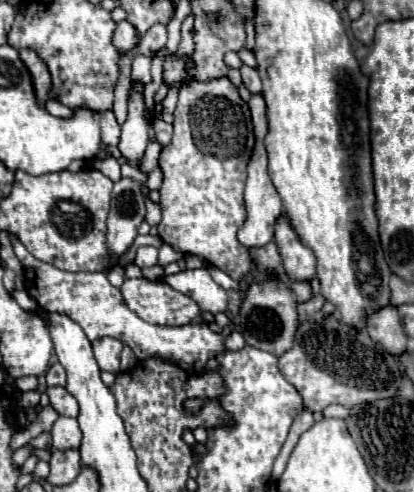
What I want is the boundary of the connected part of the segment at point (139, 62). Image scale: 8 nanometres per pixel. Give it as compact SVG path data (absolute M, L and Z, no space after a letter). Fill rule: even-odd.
M142 55L134 59L134 63L132 63L132 79L134 81L142 81L144 85L152 81L150 72L151 61L150 57L142 57Z

